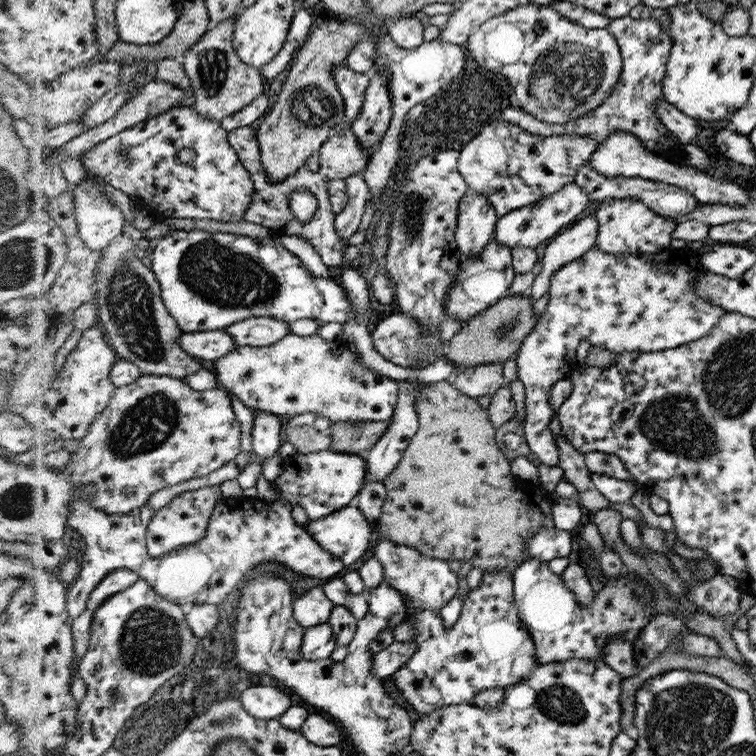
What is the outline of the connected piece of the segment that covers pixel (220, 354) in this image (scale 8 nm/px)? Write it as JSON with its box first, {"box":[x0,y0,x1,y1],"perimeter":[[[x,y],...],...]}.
{"box":[181,329,236,361],"perimeter":[[[225,329],[184,333],[181,345],[197,359],[217,361],[230,354],[236,347],[236,339]]]}

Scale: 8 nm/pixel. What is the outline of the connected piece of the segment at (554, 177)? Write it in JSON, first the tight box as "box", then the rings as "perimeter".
{"box":[457,120,600,218],"perimeter":[[[501,120],[500,132],[480,132],[479,136],[462,147],[457,166],[465,181],[469,183],[470,190],[483,194],[499,218],[523,206],[537,204],[542,198],[553,196],[563,186],[573,184],[581,166],[589,162],[592,153],[599,146],[600,142],[591,136],[559,134],[546,138],[530,134],[512,122]]]}

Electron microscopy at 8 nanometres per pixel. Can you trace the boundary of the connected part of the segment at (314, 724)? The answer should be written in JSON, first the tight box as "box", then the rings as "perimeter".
{"box":[299,713,343,747],"perimeter":[[[320,713],[309,714],[299,730],[310,742],[321,747],[343,745],[342,730],[336,722]]]}

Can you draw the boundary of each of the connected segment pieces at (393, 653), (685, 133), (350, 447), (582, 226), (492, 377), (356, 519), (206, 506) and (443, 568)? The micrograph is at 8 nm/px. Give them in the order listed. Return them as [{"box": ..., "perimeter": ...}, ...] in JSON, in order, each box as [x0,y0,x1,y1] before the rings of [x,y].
[{"box":[371,640,417,679],"perimeter":[[[413,640],[408,642],[394,641],[390,646],[373,656],[371,669],[374,676],[391,679],[393,674],[397,673],[412,658],[416,649],[417,643]]]},{"box":[656,99,701,144],"perimeter":[[[666,99],[659,100],[656,110],[658,118],[661,118],[661,121],[665,124],[669,132],[672,132],[673,136],[679,138],[681,144],[695,144],[696,137],[701,130],[698,127],[696,119],[690,118],[689,115],[678,110],[676,106],[670,104]]]},{"box":[330,421,389,454],"perimeter":[[[389,421],[384,422],[332,422],[330,450],[338,453],[365,454],[377,445],[388,431]]]},{"box":[529,215,599,301],"perimeter":[[[588,215],[580,219],[574,226],[568,227],[554,238],[544,250],[542,271],[535,276],[529,296],[532,301],[542,298],[548,292],[551,274],[557,268],[580,258],[595,246],[599,222],[597,216]]]},{"box":[450,363,508,398],"perimeter":[[[490,363],[458,371],[450,378],[450,383],[470,398],[478,398],[492,396],[499,388],[507,384],[508,380],[502,364]]]},{"box":[306,503,370,568],"perimeter":[[[354,503],[329,517],[309,521],[306,527],[322,547],[348,568],[360,562],[370,546],[370,523]]]},{"box":[147,485,222,557],"perimeter":[[[220,485],[184,492],[183,495],[177,496],[171,503],[158,510],[150,523],[147,536],[149,551],[156,557],[162,557],[180,547],[204,540],[209,531],[212,515],[222,498]]]},{"box":[374,533,458,611],"perimeter":[[[377,533],[374,555],[382,564],[384,582],[401,592],[408,611],[440,610],[458,592],[458,574],[450,570],[448,561],[425,557],[418,550],[396,544]]]}]

